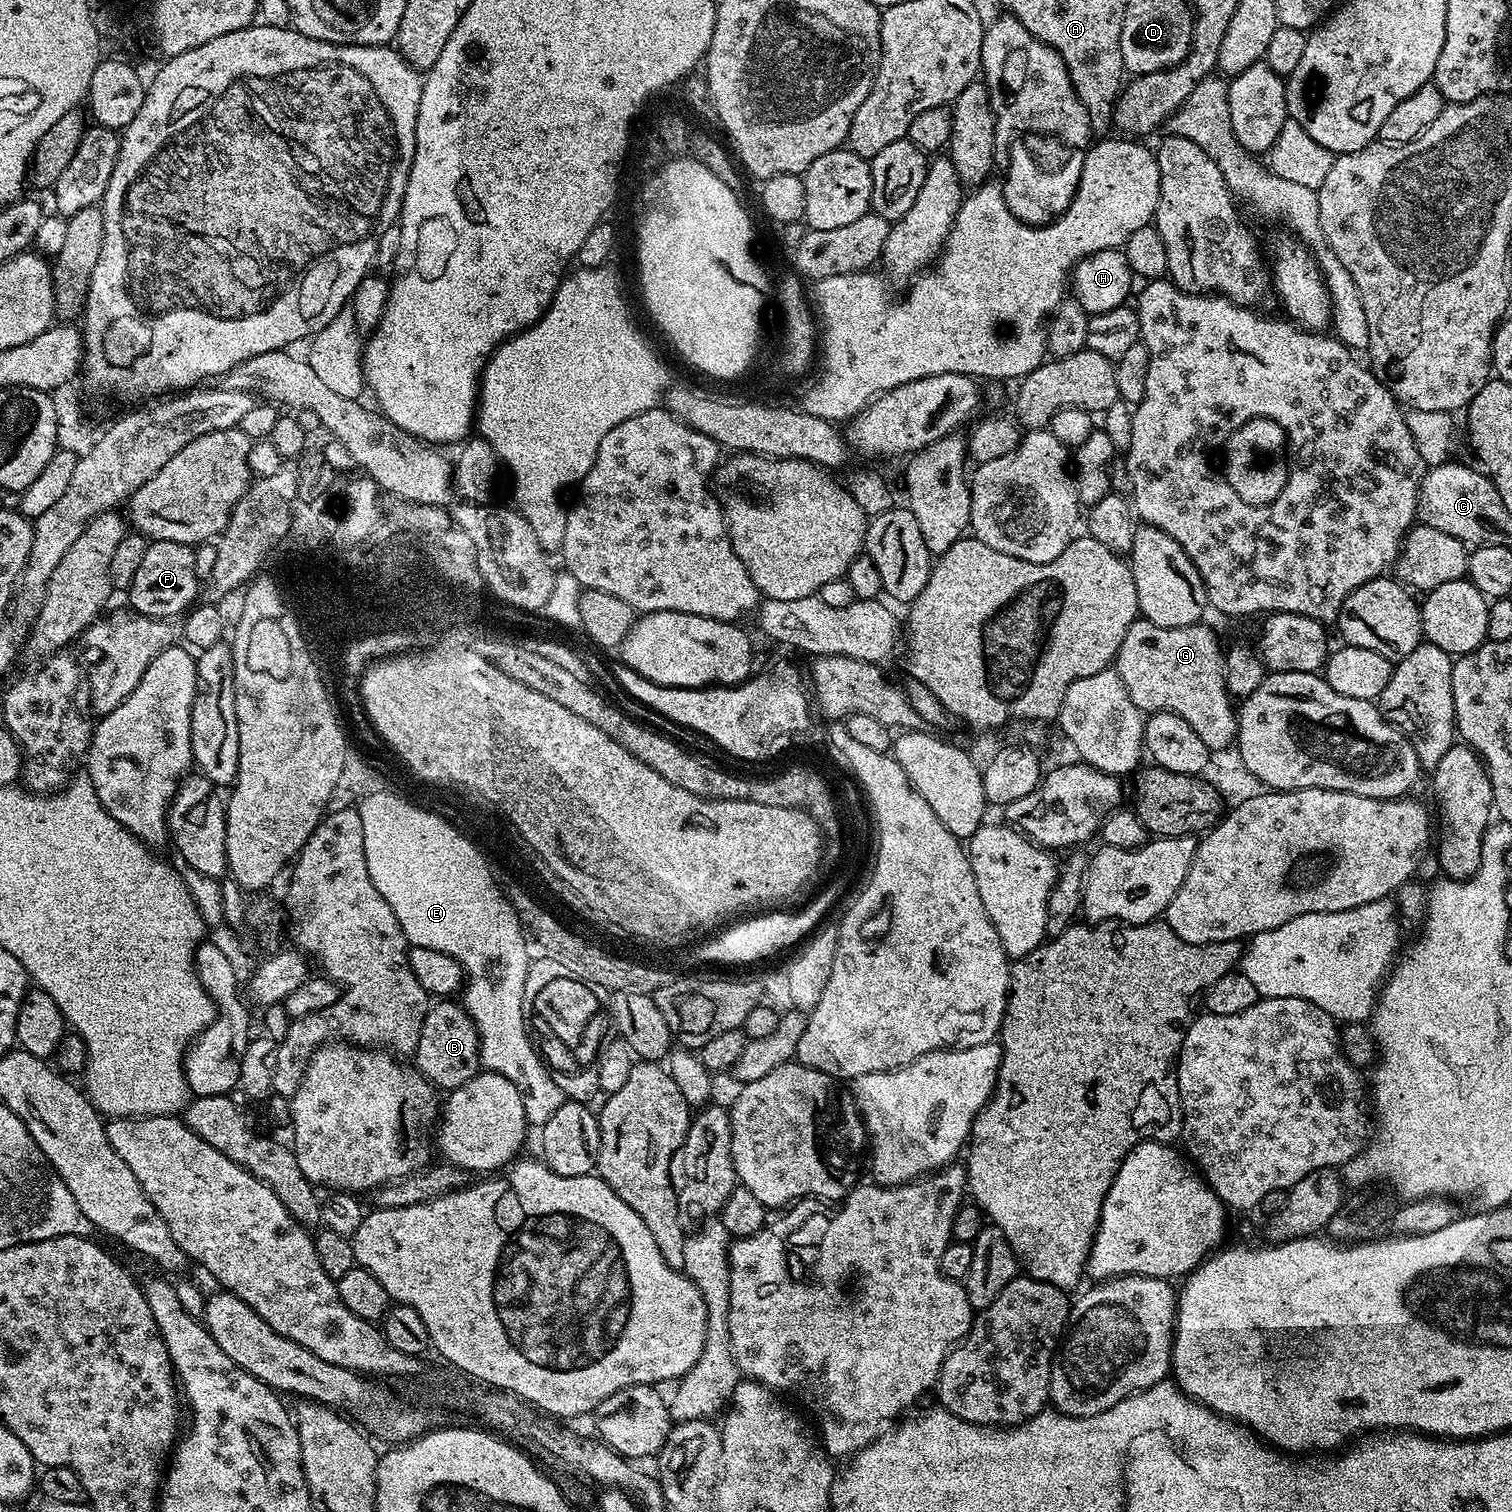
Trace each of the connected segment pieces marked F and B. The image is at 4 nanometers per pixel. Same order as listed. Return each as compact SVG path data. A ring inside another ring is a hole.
M152 540L146 555L142 557L142 563L138 566L138 574L134 574L134 582L126 592L129 602L132 603L129 604L131 611L140 612L143 616L161 618L173 618L172 616L176 615L179 617L187 613L197 599L195 596L198 596L195 557L193 545L169 540Z
M444 998L429 1007L422 1022L422 1034L418 1034L414 1059L415 1071L427 1083L429 1080L434 1087L444 1088L443 1090L462 1086L481 1071L480 1035L463 1003L452 998Z

